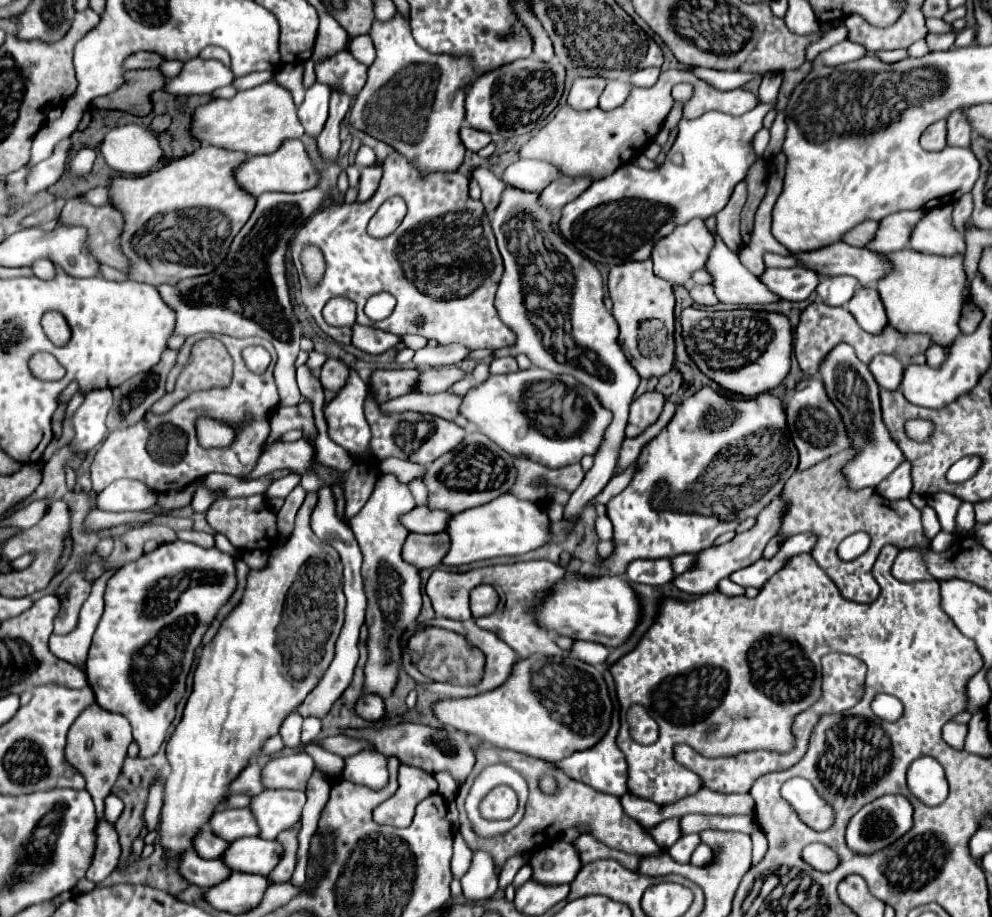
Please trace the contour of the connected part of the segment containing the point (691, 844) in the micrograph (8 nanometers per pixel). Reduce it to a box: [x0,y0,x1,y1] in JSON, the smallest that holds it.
[669,834,701,864]

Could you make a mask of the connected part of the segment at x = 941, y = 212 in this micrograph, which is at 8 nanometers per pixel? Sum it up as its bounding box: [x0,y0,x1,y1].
[911,204,965,256]

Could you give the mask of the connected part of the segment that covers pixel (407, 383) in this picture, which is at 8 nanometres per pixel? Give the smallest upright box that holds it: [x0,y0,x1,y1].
[371,368,419,404]

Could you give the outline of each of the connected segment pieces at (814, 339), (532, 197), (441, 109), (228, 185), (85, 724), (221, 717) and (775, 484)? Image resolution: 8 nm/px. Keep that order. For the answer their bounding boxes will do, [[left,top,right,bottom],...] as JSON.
[[793,302,931,376],[491,186,641,522],[349,12,475,174],[101,146,257,286],[67,704,131,822],[159,492,345,858],[599,388,797,576]]

